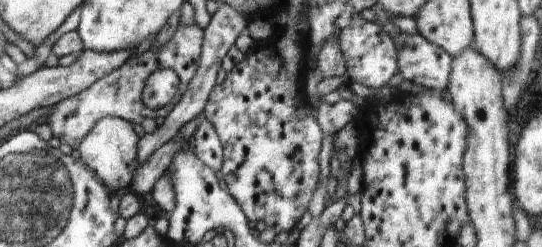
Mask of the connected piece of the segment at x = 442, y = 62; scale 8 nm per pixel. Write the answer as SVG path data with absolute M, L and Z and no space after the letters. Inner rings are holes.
M401 33L392 39L397 45L398 73L426 89L442 92L450 84L452 56L416 34Z

